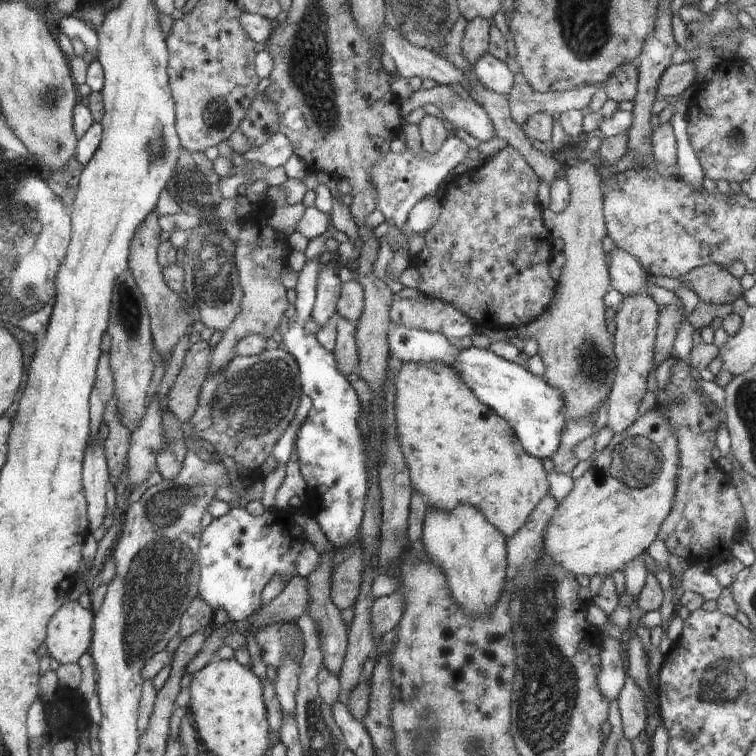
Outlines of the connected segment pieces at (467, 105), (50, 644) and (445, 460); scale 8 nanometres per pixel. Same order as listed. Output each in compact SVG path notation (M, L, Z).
M458 97L451 103L442 105L440 109L452 130L462 128L480 142L489 140L493 134L496 136L492 119L474 99L464 100Z
M69 600L48 623L46 640L47 652L52 658L54 665L66 664L66 662L78 662L78 658L91 648L91 640L94 636L94 620L92 612L83 608L78 601Z
M434 361L405 362L395 376L395 387L399 443L409 468L413 490L425 496L428 508L449 511L459 504L472 505L480 509L488 522L499 528L507 538L527 524L534 506L544 496L552 496L552 472L548 472L548 464L526 451L511 424L495 409L485 405L452 365Z

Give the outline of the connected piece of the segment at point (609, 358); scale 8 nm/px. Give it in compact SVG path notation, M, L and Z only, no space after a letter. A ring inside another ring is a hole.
M577 160L566 165L564 177L568 181L570 189L568 206L561 213L544 211L547 227L564 241L564 248L561 251L565 256L565 262L559 276L560 286L556 289L554 300L547 310L534 322L528 323L526 328L515 328L510 331L496 329L492 333L474 334L472 340L474 347L489 349L494 343L505 341L509 335L522 337L525 340L530 337L536 338L539 346L538 354L545 364L544 380L563 392L567 420L575 421L584 417L596 418L598 406L602 404L602 400L608 396L610 388L613 387L614 368L618 364L614 358L615 350L612 350L613 338L610 338L606 322L604 322L604 302L602 302L604 294L610 288L609 270L604 262L606 254L602 250L602 238L606 236L607 229L604 228L602 176L594 164L590 164L589 161Z

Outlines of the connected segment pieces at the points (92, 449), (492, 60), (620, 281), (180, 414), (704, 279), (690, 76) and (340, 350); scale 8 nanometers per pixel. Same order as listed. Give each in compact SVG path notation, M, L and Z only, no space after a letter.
M102 442L88 446L88 460L84 460L83 489L88 501L88 520L92 532L104 522L108 514L105 492L109 482L109 470Z
M484 53L472 64L477 79L490 90L509 96L513 89L515 75L508 69L508 65L490 53Z
M616 247L608 253L611 265L612 286L620 294L629 295L644 291L644 280L650 276L638 264L635 256Z
M206 341L192 343L185 352L179 374L167 393L167 410L181 424L186 424L199 406L199 392L210 372L208 355L212 344Z
M716 263L699 266L679 278L694 290L700 301L712 304L730 304L744 294L740 280L728 268Z
M690 61L679 65L671 64L660 77L656 94L657 98L669 100L678 97L684 90L696 83L697 71Z
M337 317L337 339L333 350L336 368L345 377L359 372L359 354L355 341L356 323Z

